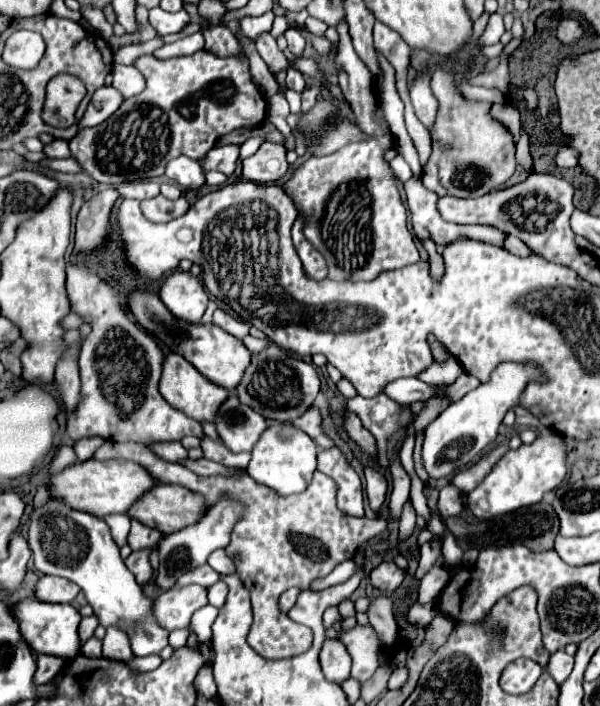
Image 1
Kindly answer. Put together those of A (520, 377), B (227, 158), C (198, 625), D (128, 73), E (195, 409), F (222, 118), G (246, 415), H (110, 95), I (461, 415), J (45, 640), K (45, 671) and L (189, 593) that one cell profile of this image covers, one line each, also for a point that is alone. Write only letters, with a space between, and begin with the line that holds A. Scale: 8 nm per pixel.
A I
B
C
D
E
F
G
H
J
K
L

